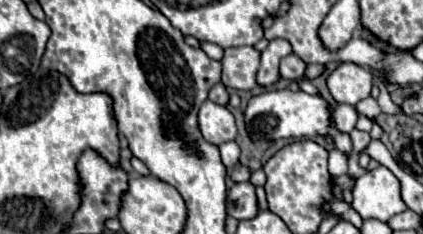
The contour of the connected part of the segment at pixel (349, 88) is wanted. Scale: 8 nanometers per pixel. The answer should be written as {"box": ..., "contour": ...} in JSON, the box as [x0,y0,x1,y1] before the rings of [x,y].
{"box":[327,63,373,105],"contour":[[[339,63],[339,67],[327,77],[327,87],[337,103],[355,105],[357,101],[369,97],[373,75],[361,65]]]}

